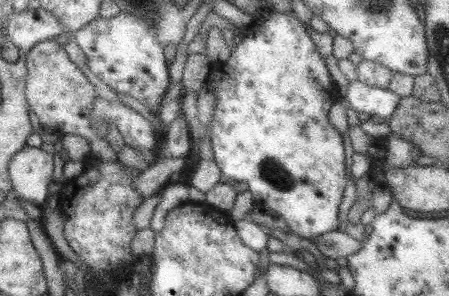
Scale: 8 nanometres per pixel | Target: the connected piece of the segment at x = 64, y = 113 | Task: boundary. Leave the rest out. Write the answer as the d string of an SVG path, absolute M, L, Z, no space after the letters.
M55 38L37 42L29 49L25 59L26 84L24 95L30 110L37 116L41 126L49 127L57 135L70 133L71 135L81 135L81 137L93 137L93 129L89 119L91 119L91 109L93 109L93 99L95 99L96 89L93 84L77 68L77 64L69 60L63 45L57 43Z

